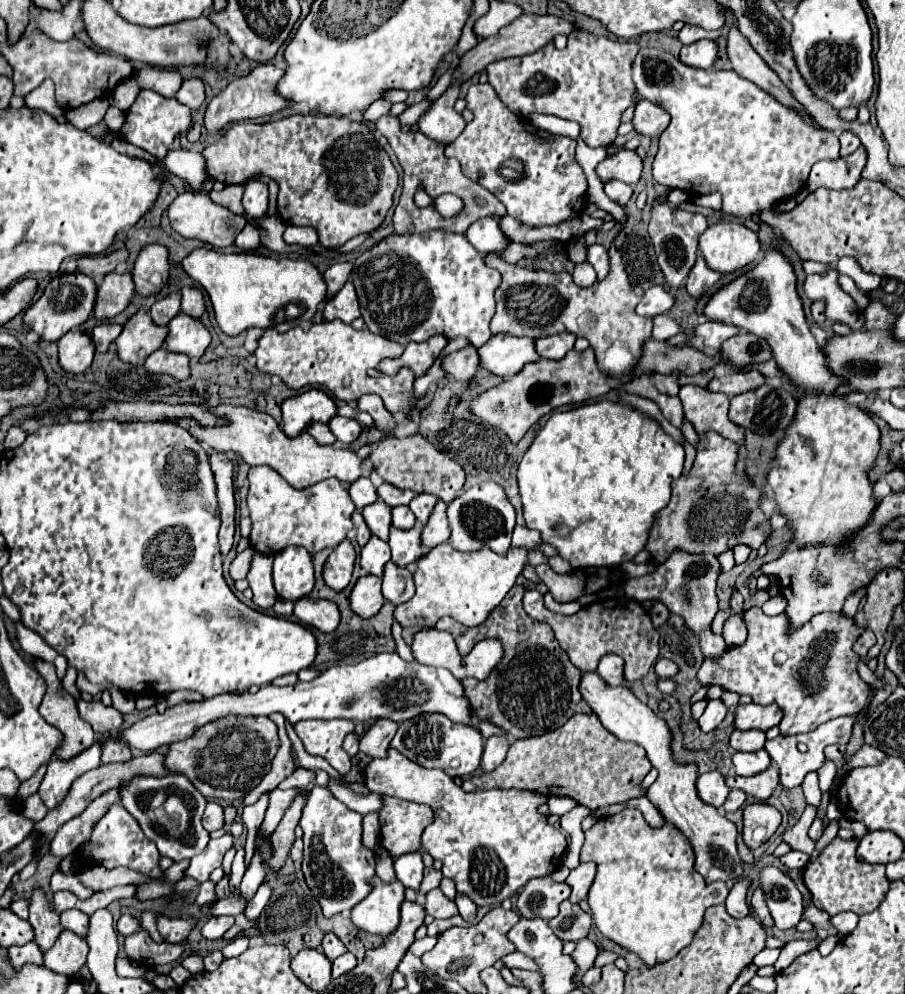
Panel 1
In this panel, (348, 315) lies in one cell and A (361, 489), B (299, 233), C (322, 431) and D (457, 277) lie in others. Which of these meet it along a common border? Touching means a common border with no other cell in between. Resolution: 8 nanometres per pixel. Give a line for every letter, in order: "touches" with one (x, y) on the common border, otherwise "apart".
A: apart
B: apart
C: apart
D: touches (356, 296)

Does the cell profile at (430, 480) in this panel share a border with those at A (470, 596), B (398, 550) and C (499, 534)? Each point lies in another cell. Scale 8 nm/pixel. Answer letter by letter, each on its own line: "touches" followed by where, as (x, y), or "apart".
A: apart
B: apart
C: touches (454, 497)

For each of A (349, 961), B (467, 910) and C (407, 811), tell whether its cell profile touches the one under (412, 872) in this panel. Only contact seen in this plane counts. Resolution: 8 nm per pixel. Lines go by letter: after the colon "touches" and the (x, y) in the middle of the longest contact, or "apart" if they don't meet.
A: apart
B: apart
C: touches (406, 852)

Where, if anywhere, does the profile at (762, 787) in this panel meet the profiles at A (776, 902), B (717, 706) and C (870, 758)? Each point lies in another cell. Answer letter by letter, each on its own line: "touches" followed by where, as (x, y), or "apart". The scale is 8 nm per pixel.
A: apart
B: apart
C: apart

